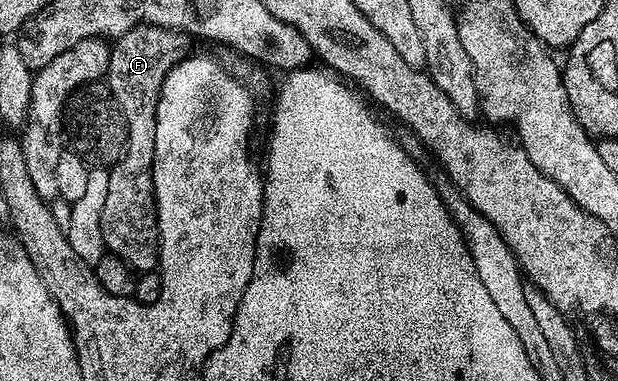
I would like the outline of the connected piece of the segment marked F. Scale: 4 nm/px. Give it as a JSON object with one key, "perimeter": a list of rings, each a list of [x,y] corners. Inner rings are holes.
{"perimeter":[[[147,23],[131,28],[125,36],[119,37],[111,45],[112,53],[108,63],[106,87],[116,99],[116,105],[119,106],[124,122],[128,126],[128,145],[124,148],[124,155],[111,165],[108,174],[106,203],[102,205],[102,238],[105,249],[111,255],[122,258],[122,262],[129,264],[137,274],[157,271],[160,259],[160,238],[156,230],[156,199],[152,185],[156,107],[160,101],[164,79],[179,60],[189,55],[188,40],[189,37],[179,30],[159,28]]]}

